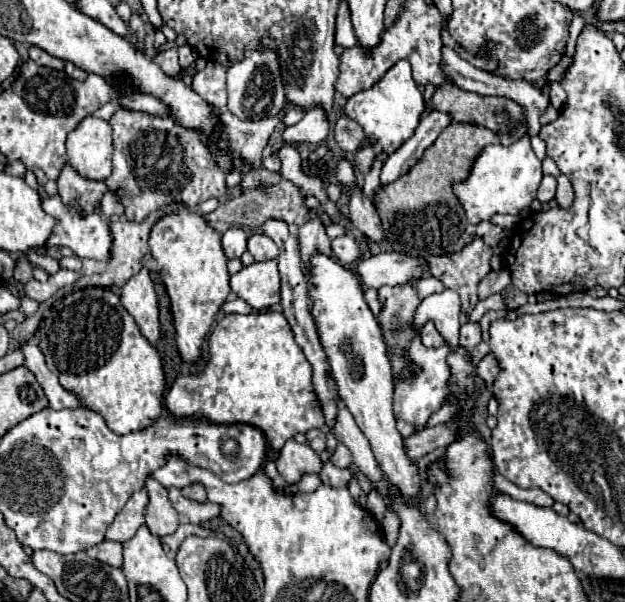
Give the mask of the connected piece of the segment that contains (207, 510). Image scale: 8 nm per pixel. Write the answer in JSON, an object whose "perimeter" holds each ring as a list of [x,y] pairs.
{"perimeter":[[[168,488],[168,498],[170,498],[172,506],[176,508],[176,512],[186,516],[192,524],[200,524],[200,522],[210,520],[210,518],[220,514],[220,508],[216,504],[210,504],[210,502],[204,502],[204,504],[192,502],[192,500],[184,498],[178,488]]]}

